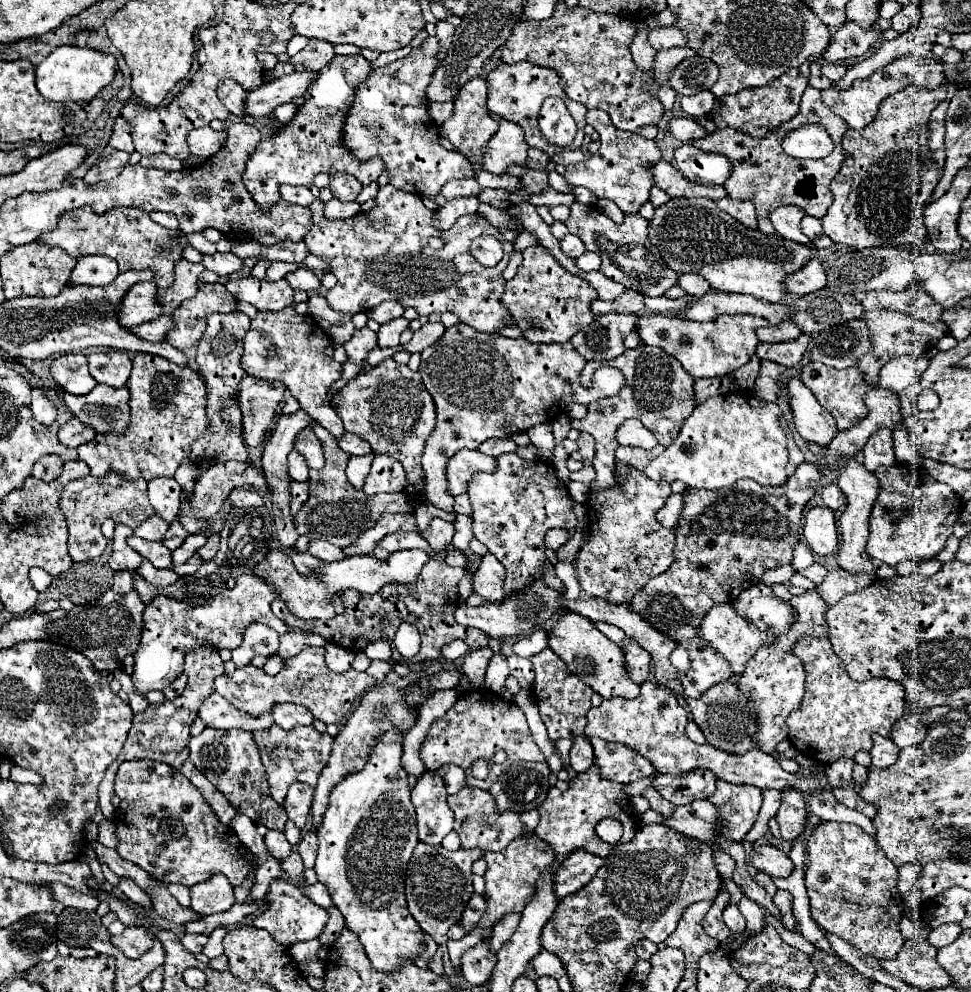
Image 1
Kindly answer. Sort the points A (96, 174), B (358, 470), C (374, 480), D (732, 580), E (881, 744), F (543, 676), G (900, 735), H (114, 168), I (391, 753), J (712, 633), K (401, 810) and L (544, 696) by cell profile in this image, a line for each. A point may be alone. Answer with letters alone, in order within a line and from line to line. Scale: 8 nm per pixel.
A H
B
C
D
E
F L
G
I K
J

